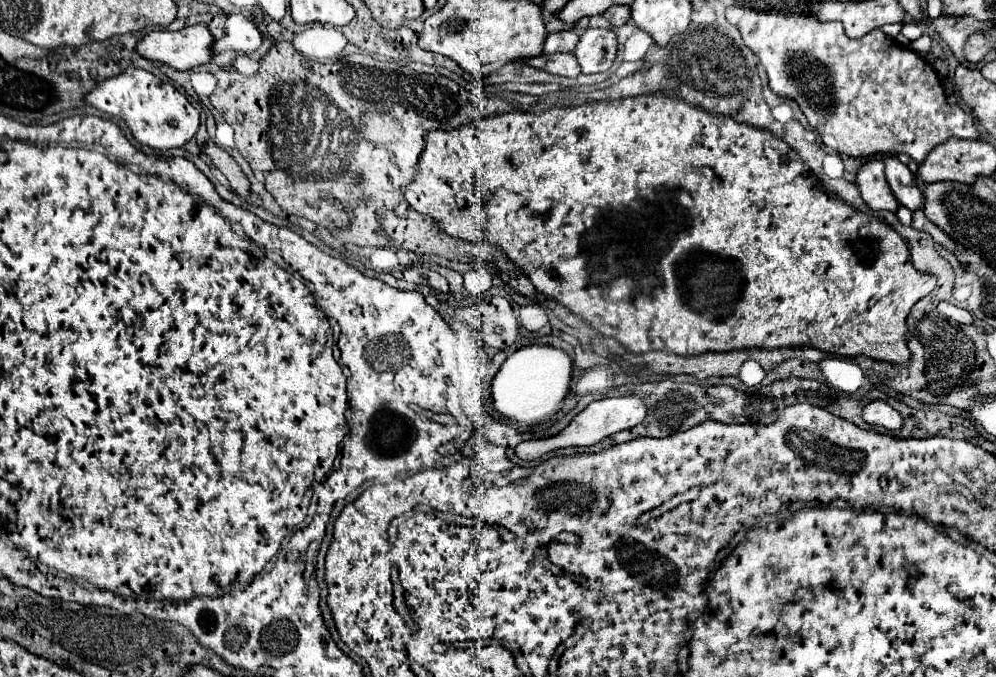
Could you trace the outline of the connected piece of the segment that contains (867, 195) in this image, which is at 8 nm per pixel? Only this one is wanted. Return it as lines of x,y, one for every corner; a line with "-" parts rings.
873,159
865,161
861,169
857,171
855,185
859,187
859,193
863,201
873,209
873,211
897,211
897,199
891,195
891,189
887,187
887,181
883,179
883,161

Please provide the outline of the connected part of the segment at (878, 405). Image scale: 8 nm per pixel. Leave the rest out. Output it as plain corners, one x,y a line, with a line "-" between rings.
871,401
863,407
863,419
865,423
871,423
871,425
881,425
885,429
899,429
903,425
903,419
901,415
889,407
885,401

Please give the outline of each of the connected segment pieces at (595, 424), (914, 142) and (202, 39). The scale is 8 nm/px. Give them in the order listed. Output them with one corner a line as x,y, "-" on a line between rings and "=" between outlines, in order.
625,395
625,397
611,397
611,399
599,399
599,401
593,401
589,403
563,431
559,431
557,435
553,437
547,437
547,439
531,439
531,441
523,441
515,447
515,453
519,459
539,459
543,457
545,453
551,453
555,449
563,449
563,447
591,447
595,445
597,441
617,433
617,431
623,431
623,429
631,429
635,425
639,425
647,415
647,407
645,403
639,399
639,397
633,397
633,395
=
729,7
727,17
731,17
731,23
741,31
745,45
757,53
763,63
771,91
795,99
809,125
819,131
823,143
841,155
861,157
873,153
907,153
913,161
921,163
935,145
941,145
951,137
979,137
973,127
973,119
961,107
949,107
945,103
945,93
933,67
927,63
925,69
925,59
921,55
911,49
903,49
879,29
863,35
861,39
849,39
841,23
821,23
799,13
=
199,23
181,31
151,31
137,43
137,51
145,59
171,65
177,71
191,71
213,59
213,43
209,27

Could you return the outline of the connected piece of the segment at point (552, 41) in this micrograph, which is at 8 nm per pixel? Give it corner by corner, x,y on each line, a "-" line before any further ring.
565,29
565,31
557,31
557,33
549,33
545,39
545,47
543,53
551,55
551,53
569,53
575,49
577,43
577,33
573,29

